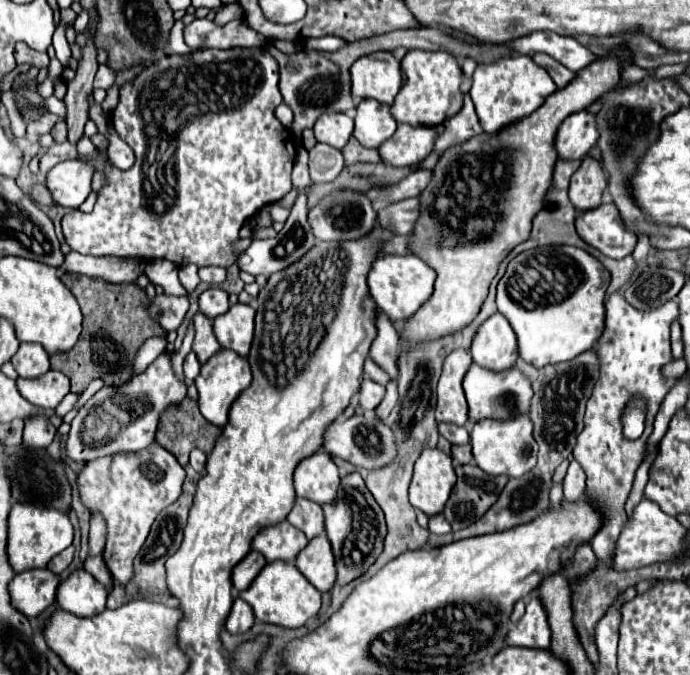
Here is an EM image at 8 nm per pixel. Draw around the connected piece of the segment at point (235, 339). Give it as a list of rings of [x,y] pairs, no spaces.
[[[237,302],[229,312],[213,320],[213,334],[221,348],[229,348],[239,356],[247,356],[253,340],[253,318],[255,308],[249,304]]]

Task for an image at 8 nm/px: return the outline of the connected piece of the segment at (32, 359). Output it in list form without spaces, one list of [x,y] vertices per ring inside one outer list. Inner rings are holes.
[[[21,344],[17,354],[11,358],[13,368],[21,378],[37,378],[49,370],[49,354],[41,344]]]

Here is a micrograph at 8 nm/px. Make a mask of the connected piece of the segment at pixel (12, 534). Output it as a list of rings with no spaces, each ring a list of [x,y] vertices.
[[[13,504],[7,518],[7,560],[19,574],[33,568],[45,568],[53,556],[69,548],[73,526],[69,518],[55,508],[33,508],[31,504]]]

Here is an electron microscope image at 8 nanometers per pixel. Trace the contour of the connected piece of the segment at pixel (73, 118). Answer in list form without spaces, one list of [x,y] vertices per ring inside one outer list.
[[[89,36],[87,44],[83,46],[83,58],[79,62],[77,74],[71,82],[67,82],[67,96],[65,96],[65,106],[67,106],[67,130],[69,130],[69,142],[77,144],[77,140],[83,136],[83,126],[89,118],[89,94],[93,92],[93,76],[97,72],[97,54],[93,48],[89,48]]]

